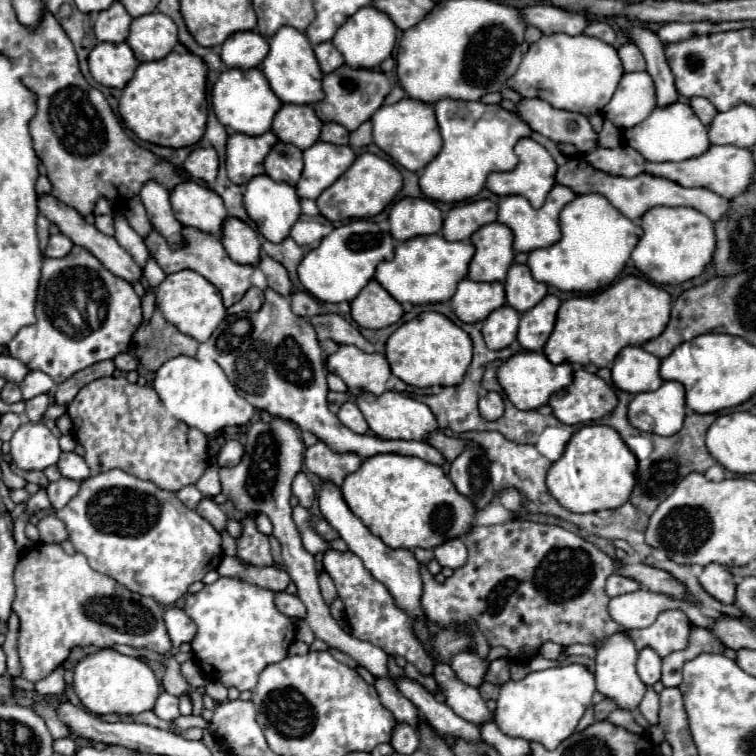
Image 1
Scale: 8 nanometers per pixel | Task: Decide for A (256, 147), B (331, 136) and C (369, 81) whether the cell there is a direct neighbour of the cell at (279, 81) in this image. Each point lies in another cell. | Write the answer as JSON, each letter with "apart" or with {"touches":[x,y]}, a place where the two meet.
{"A":"apart","B":"apart","C":{"touches":[322,91]}}

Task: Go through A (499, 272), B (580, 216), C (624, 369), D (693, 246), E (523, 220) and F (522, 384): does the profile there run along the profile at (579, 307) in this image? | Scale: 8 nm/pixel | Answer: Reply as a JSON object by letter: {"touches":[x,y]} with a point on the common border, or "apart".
{"A":"apart","B":{"touches":[604,288]},"C":{"touches":[623,348]},"D":{"touches":[652,281]},"E":"apart","F":{"touches":[554,362]}}

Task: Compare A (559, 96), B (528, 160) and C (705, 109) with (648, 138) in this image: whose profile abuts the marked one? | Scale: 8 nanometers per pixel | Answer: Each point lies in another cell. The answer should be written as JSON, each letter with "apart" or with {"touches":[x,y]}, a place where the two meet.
{"A":"apart","B":"apart","C":{"touches":[695,114]}}

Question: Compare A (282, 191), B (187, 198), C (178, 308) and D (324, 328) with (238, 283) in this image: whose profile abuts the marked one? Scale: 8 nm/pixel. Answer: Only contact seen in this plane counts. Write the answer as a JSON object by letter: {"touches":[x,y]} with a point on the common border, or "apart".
{"A":"apart","B":{"touches":[201,231]},"C":{"touches":[206,279]},"D":"apart"}

